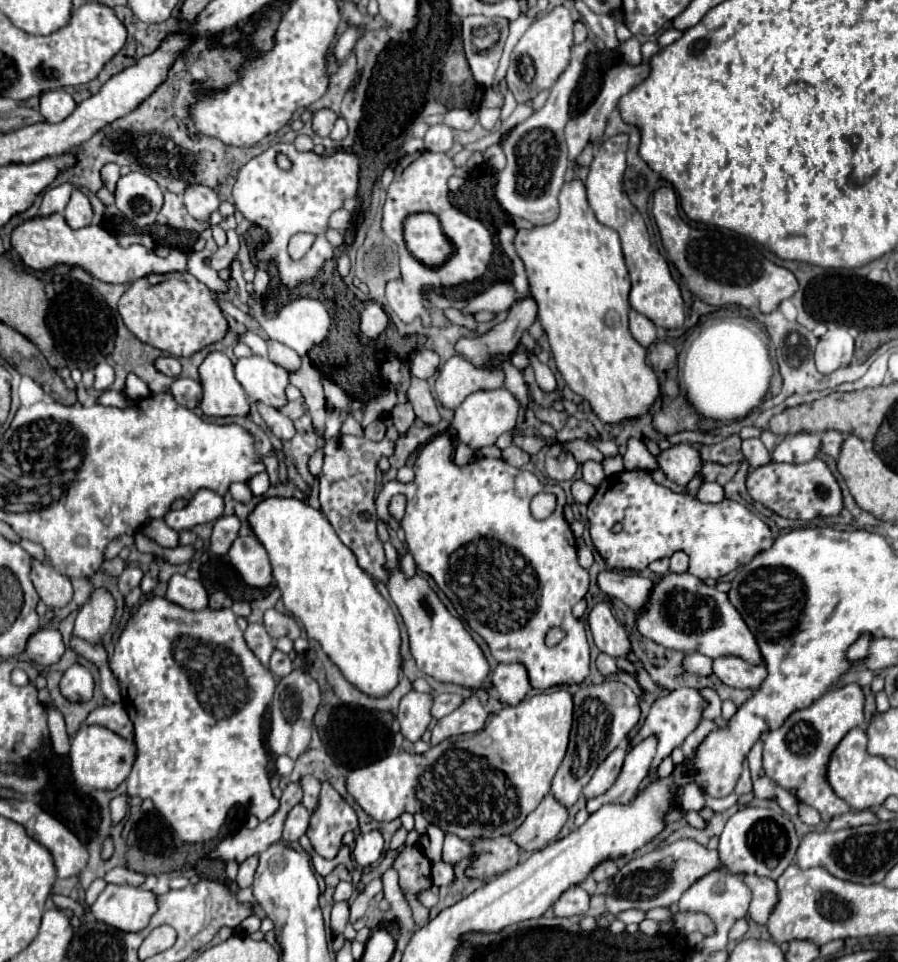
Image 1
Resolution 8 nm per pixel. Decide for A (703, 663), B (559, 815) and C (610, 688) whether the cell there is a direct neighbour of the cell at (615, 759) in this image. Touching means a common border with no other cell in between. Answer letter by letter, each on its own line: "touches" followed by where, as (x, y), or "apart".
A: apart
B: apart
C: touches (598, 766)

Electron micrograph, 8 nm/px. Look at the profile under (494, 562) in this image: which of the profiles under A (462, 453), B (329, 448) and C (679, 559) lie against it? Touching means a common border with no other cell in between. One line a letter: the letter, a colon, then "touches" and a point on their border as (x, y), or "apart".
A: touches (454, 461)
B: touches (375, 508)
C: apart

